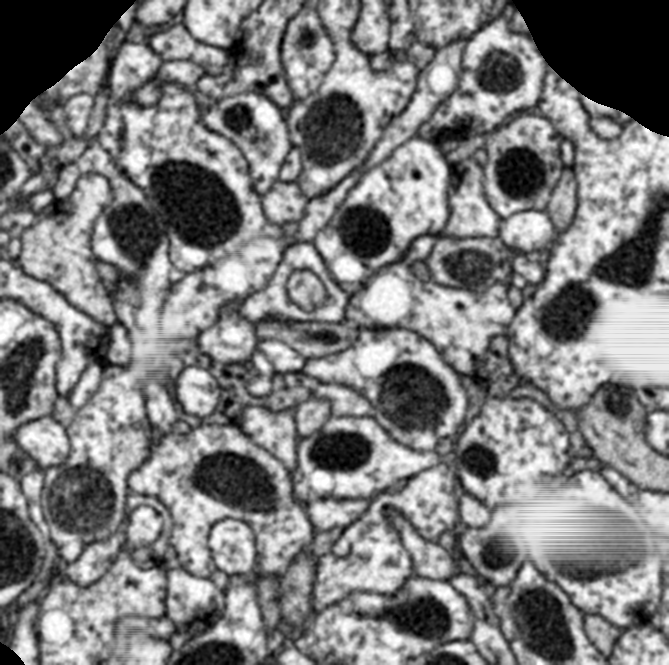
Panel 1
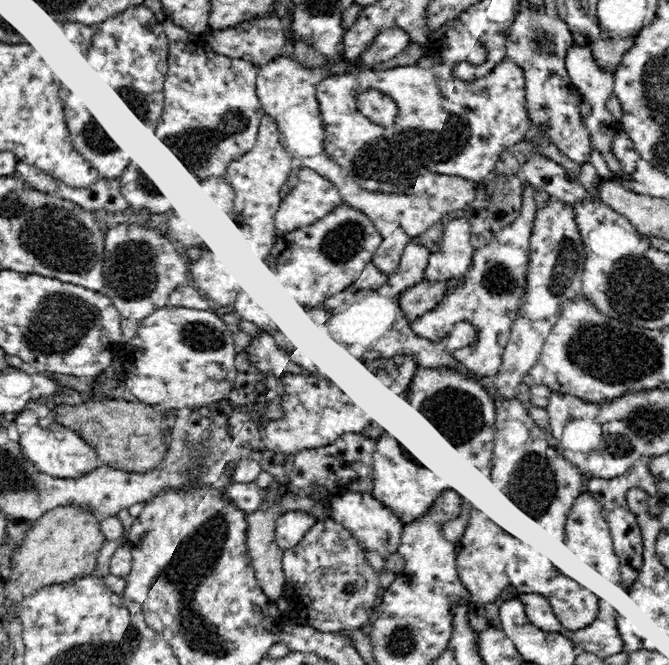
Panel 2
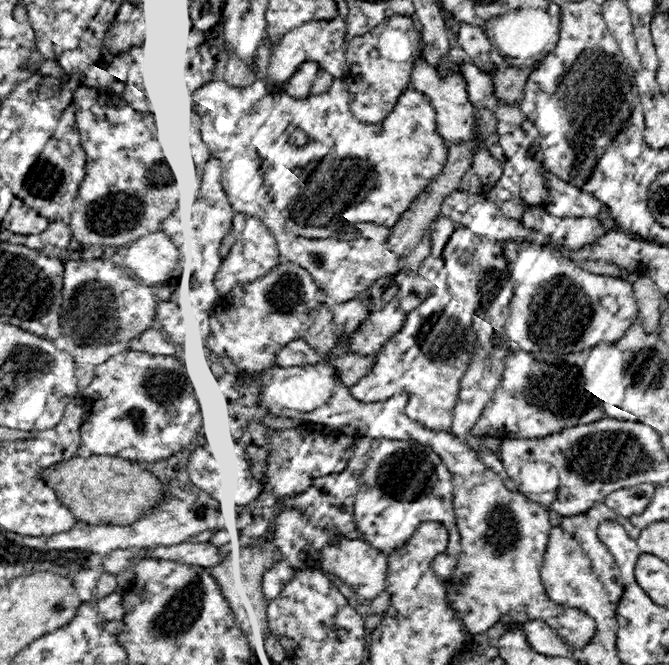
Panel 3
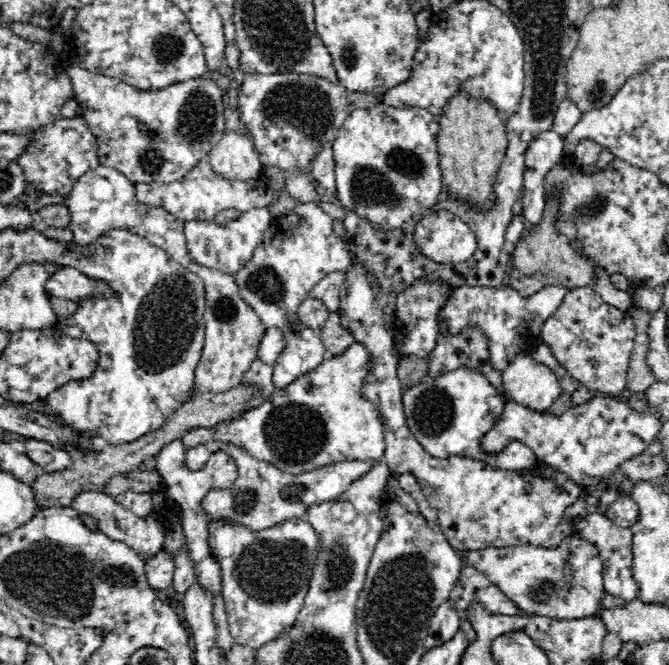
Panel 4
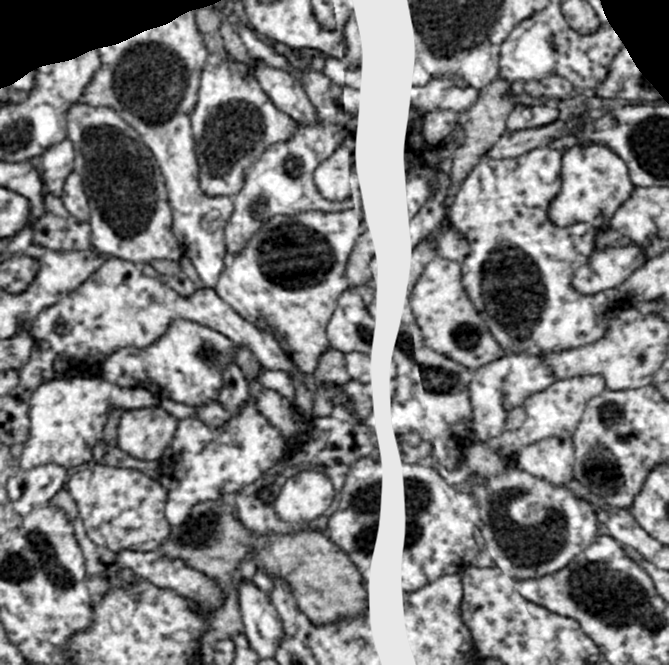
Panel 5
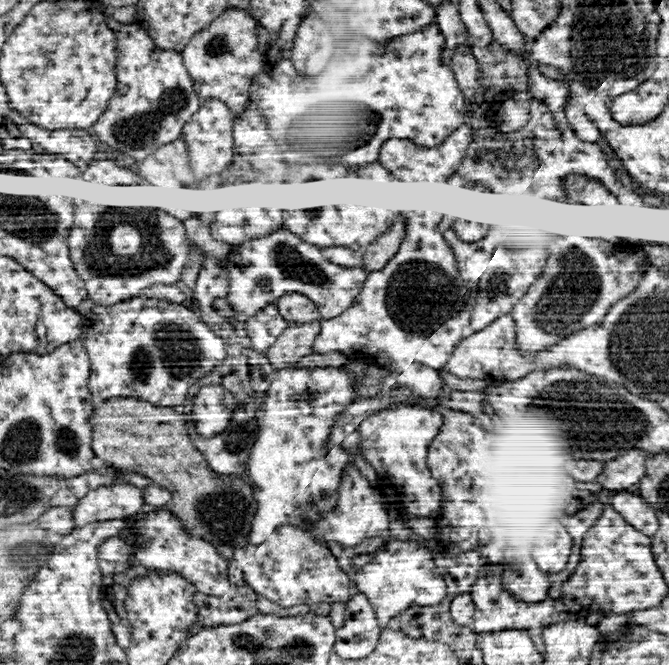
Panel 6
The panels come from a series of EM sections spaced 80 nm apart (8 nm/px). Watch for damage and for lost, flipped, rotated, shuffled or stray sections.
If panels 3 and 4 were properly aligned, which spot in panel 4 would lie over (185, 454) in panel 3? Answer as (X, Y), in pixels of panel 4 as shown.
(428, 208)

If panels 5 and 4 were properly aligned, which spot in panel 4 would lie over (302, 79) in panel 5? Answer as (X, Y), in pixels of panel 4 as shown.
(184, 570)

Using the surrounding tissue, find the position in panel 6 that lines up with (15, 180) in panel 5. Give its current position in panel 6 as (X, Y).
(636, 510)

